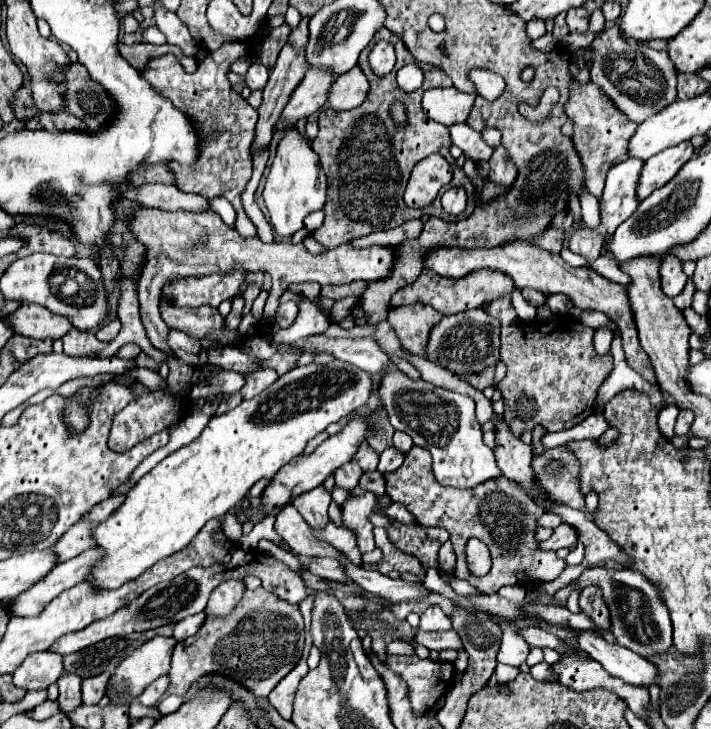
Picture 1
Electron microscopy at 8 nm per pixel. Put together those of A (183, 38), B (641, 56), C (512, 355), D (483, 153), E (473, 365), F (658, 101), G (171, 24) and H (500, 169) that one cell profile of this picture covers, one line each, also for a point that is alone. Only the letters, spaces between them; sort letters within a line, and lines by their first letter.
A G
B F
C
D
E
H

